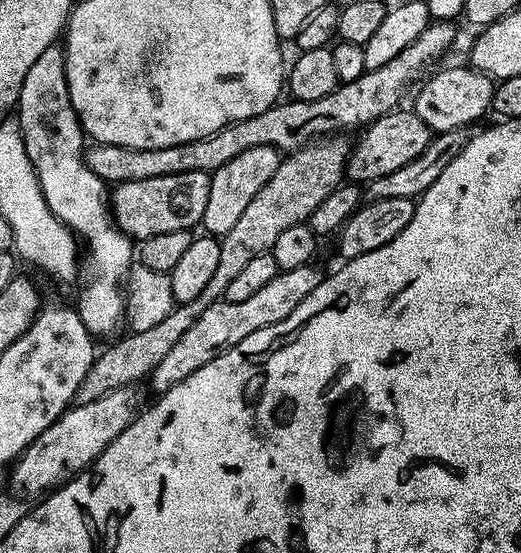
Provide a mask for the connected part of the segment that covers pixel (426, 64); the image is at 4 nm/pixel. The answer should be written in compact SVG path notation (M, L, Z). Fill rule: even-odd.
M434 19L427 26L427 30L423 30L423 34L419 34L419 38L415 42L411 42L411 46L407 46L407 50L403 50L396 58L391 58L391 62L387 62L387 66L379 66L379 70L366 70L359 78L338 83L336 90L327 94L327 98L319 98L315 102L290 99L289 104L278 103L276 106L270 106L267 110L263 110L263 114L255 114L255 118L238 120L236 124L229 124L223 130L212 132L206 140L183 142L179 146L132 148L131 146L111 146L93 142L86 147L85 161L87 166L91 166L91 170L95 170L97 177L105 181L106 185L116 186L123 182L143 182L143 178L163 178L163 174L187 174L191 170L211 174L219 166L231 162L231 158L235 158L235 154L243 154L243 150L251 150L255 146L272 146L278 152L288 154L296 152L298 148L310 143L314 137L324 138L330 134L341 134L346 131L344 128L358 127L357 129L360 129L362 126L372 124L380 116L394 111L400 105L397 103L400 102L401 95L409 87L412 89L418 82L424 81L442 63L440 60L444 58L445 51L457 40L456 26L456 23L448 20Z

